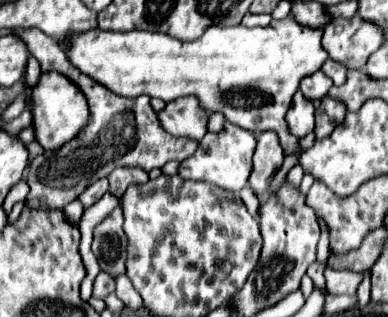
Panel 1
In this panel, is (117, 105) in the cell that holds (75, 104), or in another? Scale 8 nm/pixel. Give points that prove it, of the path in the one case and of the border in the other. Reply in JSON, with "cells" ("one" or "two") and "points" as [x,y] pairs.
{"cells":"two","points":[[54,71],[63,74],[80,87],[89,108],[87,124],[78,132],[75,138],[66,143]]}

